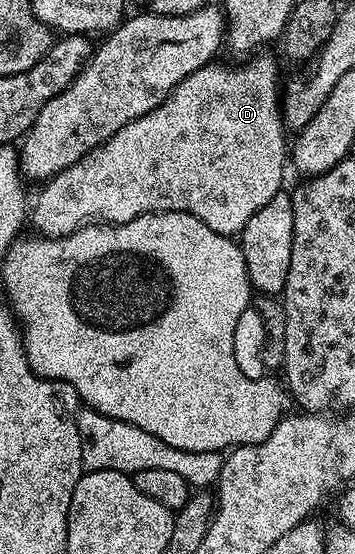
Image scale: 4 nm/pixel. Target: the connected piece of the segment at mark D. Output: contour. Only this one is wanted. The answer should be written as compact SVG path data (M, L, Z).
M260 52L247 60L241 61L244 62L241 66L209 64L198 68L198 72L186 76L186 80L182 80L182 84L175 86L166 96L166 100L162 100L162 104L158 104L158 108L146 112L146 116L138 116L138 120L130 120L126 124L126 128L118 128L118 132L114 132L114 136L110 136L110 140L106 140L90 153L84 154L82 160L70 164L70 168L66 168L62 172L58 172L53 178L48 179L39 187L40 195L37 196L36 202L34 198L30 206L30 222L31 225L32 222L36 225L35 233L46 238L65 238L66 235L73 234L87 222L92 224L115 224L129 222L143 214L186 212L190 216L202 220L202 224L206 224L206 228L214 228L214 232L229 236L239 235L240 231L246 228L246 220L250 220L250 216L254 216L254 212L258 212L258 208L262 208L262 204L274 200L274 196L281 193L283 186L280 185L284 182L284 166L286 170L286 159L290 154L289 139L284 139L286 123L282 117L280 74L276 71L275 60L264 53L268 52Z

